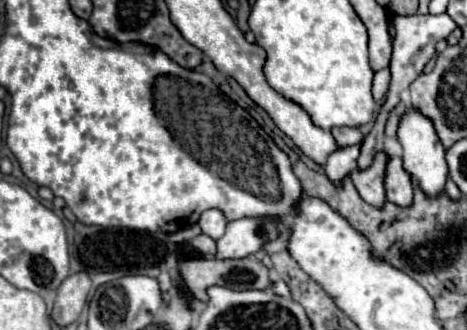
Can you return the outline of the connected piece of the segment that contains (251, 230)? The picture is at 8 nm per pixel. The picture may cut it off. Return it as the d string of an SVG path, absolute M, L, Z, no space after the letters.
M238 218L228 222L226 234L218 240L216 258L248 258L282 232L278 218Z

